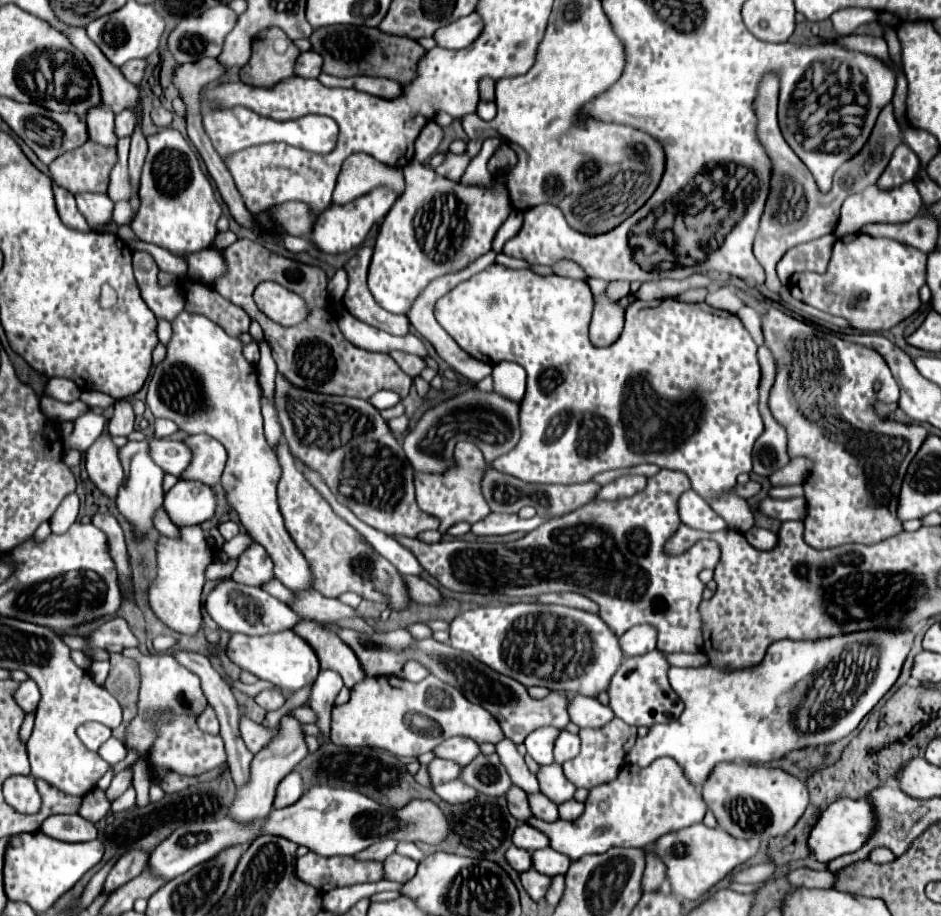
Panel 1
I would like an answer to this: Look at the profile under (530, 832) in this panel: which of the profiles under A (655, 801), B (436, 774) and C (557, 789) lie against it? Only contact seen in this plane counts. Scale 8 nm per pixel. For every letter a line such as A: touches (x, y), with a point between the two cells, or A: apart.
A: touches (540, 831)
B: apart
C: apart

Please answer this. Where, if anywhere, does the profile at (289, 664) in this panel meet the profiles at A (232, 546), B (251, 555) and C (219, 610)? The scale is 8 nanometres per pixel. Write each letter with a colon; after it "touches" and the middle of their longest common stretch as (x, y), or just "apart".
A: apart
B: apart
C: touches (261, 634)

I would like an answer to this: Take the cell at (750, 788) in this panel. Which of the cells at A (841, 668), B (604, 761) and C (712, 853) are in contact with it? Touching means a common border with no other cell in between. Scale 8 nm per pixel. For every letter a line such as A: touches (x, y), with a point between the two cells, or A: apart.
A: touches (730, 761)
B: apart
C: touches (734, 836)

